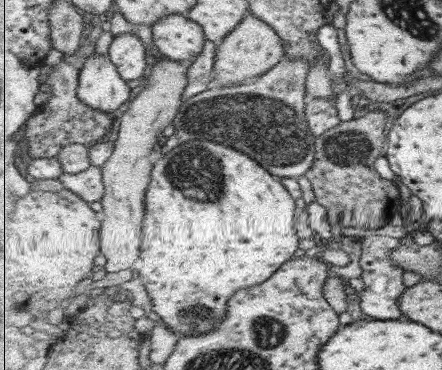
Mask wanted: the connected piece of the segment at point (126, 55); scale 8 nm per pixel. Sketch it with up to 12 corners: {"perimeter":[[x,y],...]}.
{"perimeter":[[134,33],[115,36],[110,59],[126,81],[144,77],[145,42]]}

